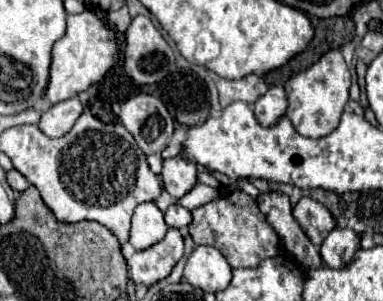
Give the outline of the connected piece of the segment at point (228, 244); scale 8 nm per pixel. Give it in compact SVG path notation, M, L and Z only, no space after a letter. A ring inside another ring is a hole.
M232 192L224 198L212 200L200 208L192 210L194 220L188 230L196 246L214 246L218 248L232 268L256 268L260 260L270 256L280 256L282 240L276 230L268 224L264 214L258 210L252 196L246 192Z

